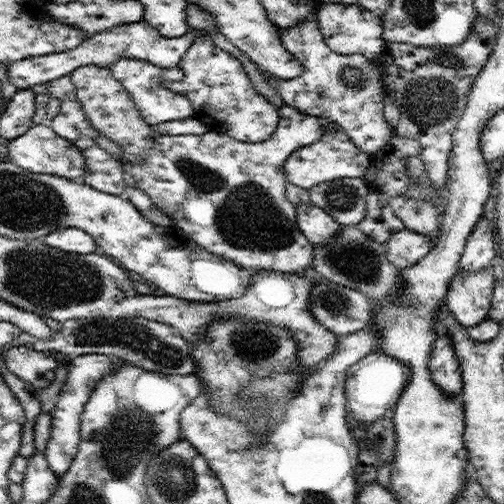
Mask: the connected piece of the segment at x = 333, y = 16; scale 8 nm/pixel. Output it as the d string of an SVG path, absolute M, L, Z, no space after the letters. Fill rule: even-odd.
M323 3L318 12L318 26L330 49L342 55L362 54L369 60L376 59L384 50L381 18L358 3Z

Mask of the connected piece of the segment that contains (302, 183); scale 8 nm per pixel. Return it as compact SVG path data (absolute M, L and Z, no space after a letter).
M326 119L320 121L326 129L326 134L322 134L322 138L318 138L318 142L295 150L284 163L287 182L309 190L314 185L335 178L363 177L370 165L369 155L358 150L358 146L350 140L350 137L336 122Z

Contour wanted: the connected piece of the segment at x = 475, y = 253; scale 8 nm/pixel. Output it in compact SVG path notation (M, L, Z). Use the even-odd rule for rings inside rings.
M482 215L466 241L465 251L460 258L458 268L462 271L474 272L490 267L496 256L494 246L496 244L492 225L490 220Z

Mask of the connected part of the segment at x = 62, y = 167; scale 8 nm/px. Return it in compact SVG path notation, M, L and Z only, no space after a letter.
M46 122L33 124L22 136L12 139L8 143L8 152L10 160L24 170L33 173L55 174L80 183L84 182L86 160L82 152L72 145L72 142L58 136L51 125Z

